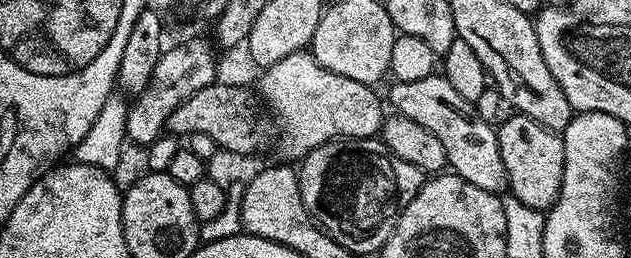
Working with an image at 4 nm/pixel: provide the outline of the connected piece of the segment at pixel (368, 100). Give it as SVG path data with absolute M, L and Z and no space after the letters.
M310 51L289 54L289 58L281 58L281 62L262 69L261 75L263 77L259 80L257 92L266 111L270 113L277 125L277 144L279 140L279 148L288 156L284 156L288 161L302 161L303 157L317 146L327 144L331 140L365 140L380 135L385 111L383 112L383 104L375 93L376 89L369 84L353 82L353 78L333 74L333 70L325 70L321 62L311 57Z

